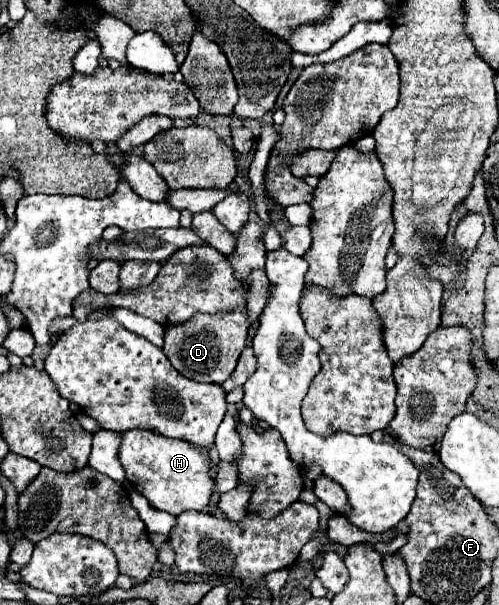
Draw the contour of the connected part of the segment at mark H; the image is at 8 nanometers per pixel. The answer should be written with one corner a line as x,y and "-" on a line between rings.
126,431
122,433
122,445
118,457
126,469
126,479
156,507
172,515
180,515
188,509
204,511
212,497
214,479
210,475
210,461
192,443
182,439
170,439
152,431

